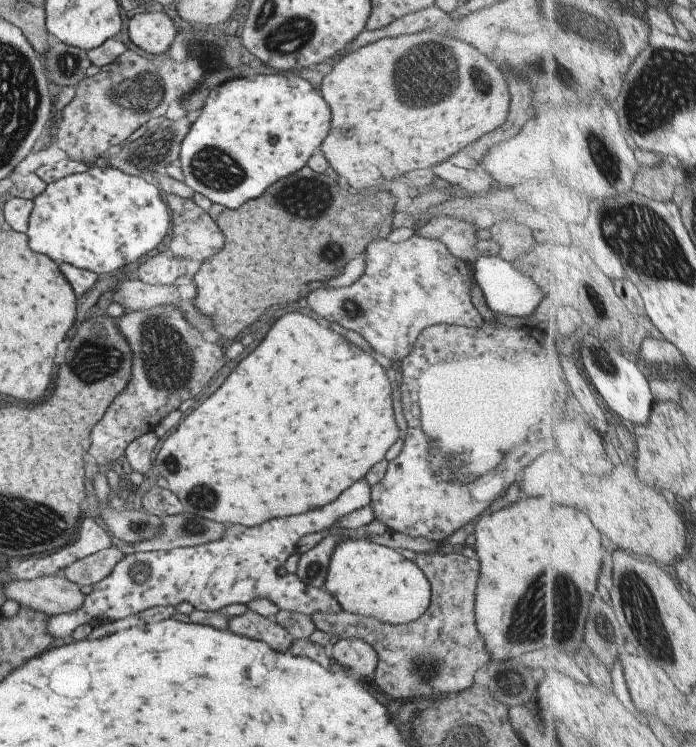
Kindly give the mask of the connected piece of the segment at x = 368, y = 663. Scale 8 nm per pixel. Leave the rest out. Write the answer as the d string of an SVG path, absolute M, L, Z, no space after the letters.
M358 638L340 639L332 648L332 658L362 678L372 678L378 662L374 648Z

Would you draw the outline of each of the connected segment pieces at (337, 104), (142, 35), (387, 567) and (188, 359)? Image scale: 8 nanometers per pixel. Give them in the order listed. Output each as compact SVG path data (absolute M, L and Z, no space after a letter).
M430 28L413 35L382 38L339 56L339 60L332 72L323 76L319 91L332 110L332 128L318 151L324 152L330 166L344 174L358 191L374 191L372 186L408 170L430 168L506 120L511 96L502 72L476 47Z
M166 11L136 14L129 20L129 36L138 48L154 55L165 54L174 44L178 29Z
M360 537L336 544L324 588L346 612L392 626L416 620L431 601L431 584L414 561L404 558L396 549Z
M164 304L146 310L132 310L117 320L117 325L132 350L133 365L130 382L92 429L87 458L94 459L98 466L116 465L116 460L133 440L156 428L182 402L194 399L227 361L224 350L210 343L194 328L178 306Z

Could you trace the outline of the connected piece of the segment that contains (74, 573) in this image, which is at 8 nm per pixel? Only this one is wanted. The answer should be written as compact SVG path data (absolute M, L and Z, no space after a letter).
M112 545L106 550L99 550L74 564L70 564L63 570L63 576L70 582L76 582L78 586L90 586L98 584L104 578L108 578L114 570L114 566L126 558L126 553Z

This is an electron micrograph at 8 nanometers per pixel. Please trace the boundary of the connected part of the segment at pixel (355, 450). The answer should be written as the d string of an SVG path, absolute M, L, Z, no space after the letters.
M288 312L280 316L268 330L266 338L260 342L260 348L256 346L256 350L232 370L226 382L177 425L176 431L162 442L152 467L159 469L161 476L166 478L168 489L178 496L186 511L218 522L240 522L239 525L245 527L258 526L273 518L299 515L336 500L341 492L364 478L374 464L384 460L386 452L400 436L392 408L392 386L382 364L376 362L368 352L354 348L354 344L350 344L338 332L324 328L317 320L300 312Z

